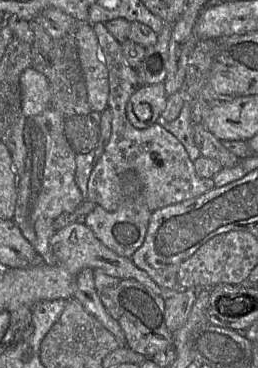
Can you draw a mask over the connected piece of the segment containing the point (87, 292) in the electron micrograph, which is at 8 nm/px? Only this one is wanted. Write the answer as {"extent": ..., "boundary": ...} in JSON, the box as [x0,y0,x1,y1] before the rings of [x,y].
{"extent":[74,268,126,346],"boundary":[[[84,268],[77,276],[74,296],[85,310],[92,314],[119,341],[120,346],[126,346],[126,338],[120,324],[103,305],[94,282],[93,269]]]}

